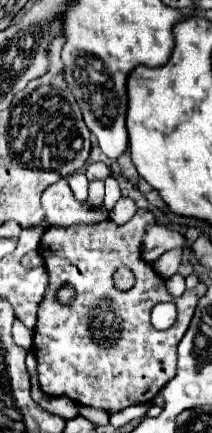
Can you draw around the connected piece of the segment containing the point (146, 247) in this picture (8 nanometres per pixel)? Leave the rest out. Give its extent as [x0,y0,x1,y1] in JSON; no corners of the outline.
[140,224,184,264]

